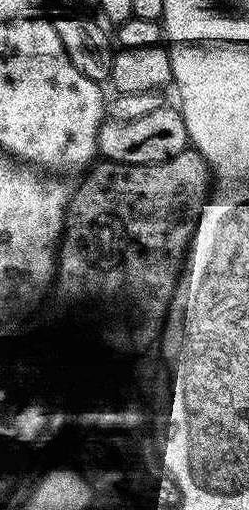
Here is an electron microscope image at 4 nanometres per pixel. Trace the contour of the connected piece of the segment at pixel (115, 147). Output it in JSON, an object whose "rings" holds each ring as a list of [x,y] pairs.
{"rings":[[[156,105],[149,112],[145,112],[145,116],[137,116],[128,122],[104,121],[99,127],[98,153],[106,161],[130,166],[158,166],[159,163],[177,156],[188,149],[191,137],[185,128],[182,109],[172,106]]]}

